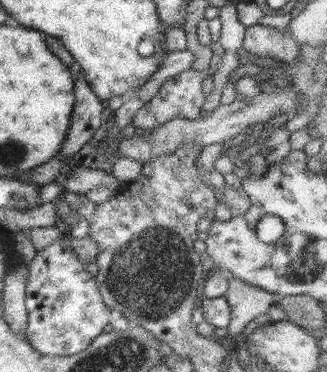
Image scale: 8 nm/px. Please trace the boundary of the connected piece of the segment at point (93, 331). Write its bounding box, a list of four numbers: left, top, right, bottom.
[25,234,111,356]

